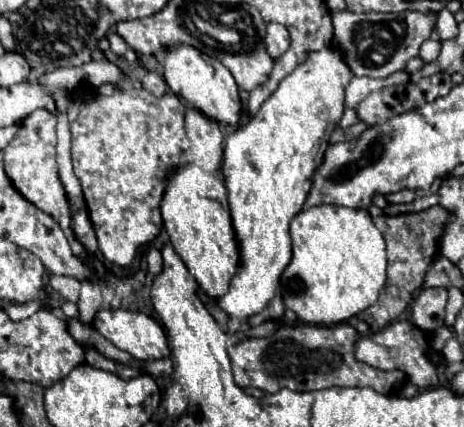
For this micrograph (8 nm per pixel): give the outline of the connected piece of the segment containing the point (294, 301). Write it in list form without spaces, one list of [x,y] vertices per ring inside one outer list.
[[[315,205],[303,209],[291,221],[291,241],[293,259],[281,275],[281,295],[285,307],[289,307],[301,321],[311,325],[343,323],[379,299],[379,293],[387,283],[387,255],[383,235],[373,225],[367,209],[339,205]]]

